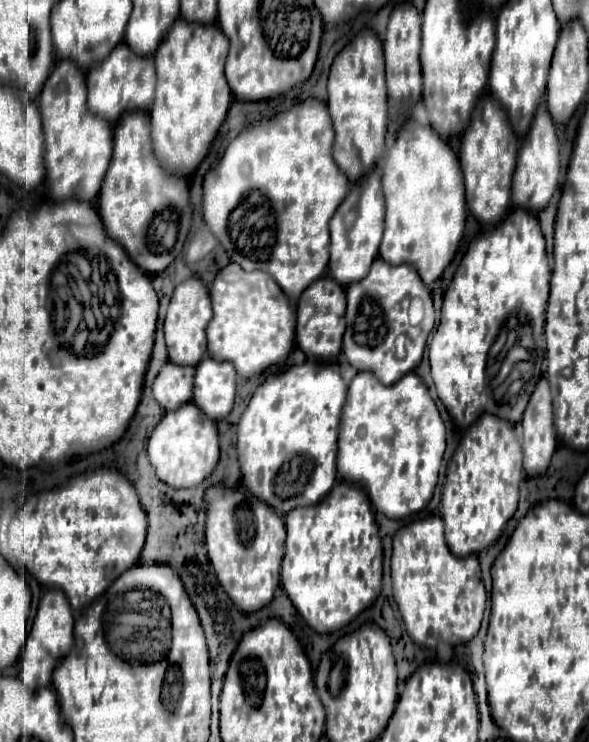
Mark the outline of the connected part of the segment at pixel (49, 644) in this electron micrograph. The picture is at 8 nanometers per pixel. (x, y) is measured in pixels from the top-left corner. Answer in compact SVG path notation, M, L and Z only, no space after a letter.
M49 590L39 602L39 610L31 626L31 632L27 636L27 644L19 656L19 668L21 668L19 680L31 690L51 686L53 668L61 658L65 658L71 652L71 646L73 646L73 614L69 602L65 600L65 594L61 590Z

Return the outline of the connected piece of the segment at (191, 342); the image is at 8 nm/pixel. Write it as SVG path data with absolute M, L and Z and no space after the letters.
M191 276L189 280L185 280L175 288L167 310L167 318L165 318L165 342L169 350L169 360L173 360L173 364L197 366L205 358L207 354L205 328L211 316L213 316L213 310L209 304L209 290L197 276Z

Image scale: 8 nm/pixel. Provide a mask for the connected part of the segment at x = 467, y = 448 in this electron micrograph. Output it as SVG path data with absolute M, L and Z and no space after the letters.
M483 414L463 436L453 454L441 498L441 518L445 522L447 548L459 556L479 554L497 542L503 526L511 520L519 502L519 486L525 480L521 454L521 426L513 426L497 416Z

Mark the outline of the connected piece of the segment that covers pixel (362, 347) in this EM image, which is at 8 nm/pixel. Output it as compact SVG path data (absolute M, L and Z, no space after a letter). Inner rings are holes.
M377 258L365 276L365 280L347 286L347 332L343 338L343 356L359 372L373 372L379 382L395 384L405 374L413 372L423 358L427 336L435 324L433 300L429 288L421 282L417 270L409 264L391 266ZM413 298L423 300L423 320L419 324L409 322L409 304ZM405 336L405 356L397 358L395 340Z

